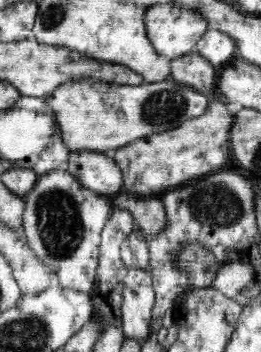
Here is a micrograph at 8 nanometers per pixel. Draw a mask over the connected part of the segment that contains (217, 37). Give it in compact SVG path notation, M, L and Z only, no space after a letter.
M208 29L195 44L194 50L218 70L236 56L234 41L219 30Z

